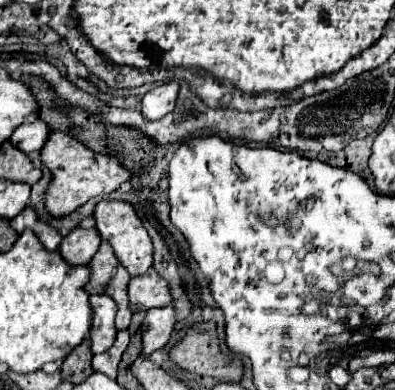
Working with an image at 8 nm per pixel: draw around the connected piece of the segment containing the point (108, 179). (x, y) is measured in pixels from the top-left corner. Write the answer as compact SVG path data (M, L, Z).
M52 132L46 146L42 148L42 162L50 168L52 172L52 182L46 192L46 208L54 216L66 216L86 204L94 196L110 194L120 188L126 180L132 178L132 172L116 158L108 154L98 154L92 152L88 146L84 146L80 140L72 138L70 134L64 132Z

